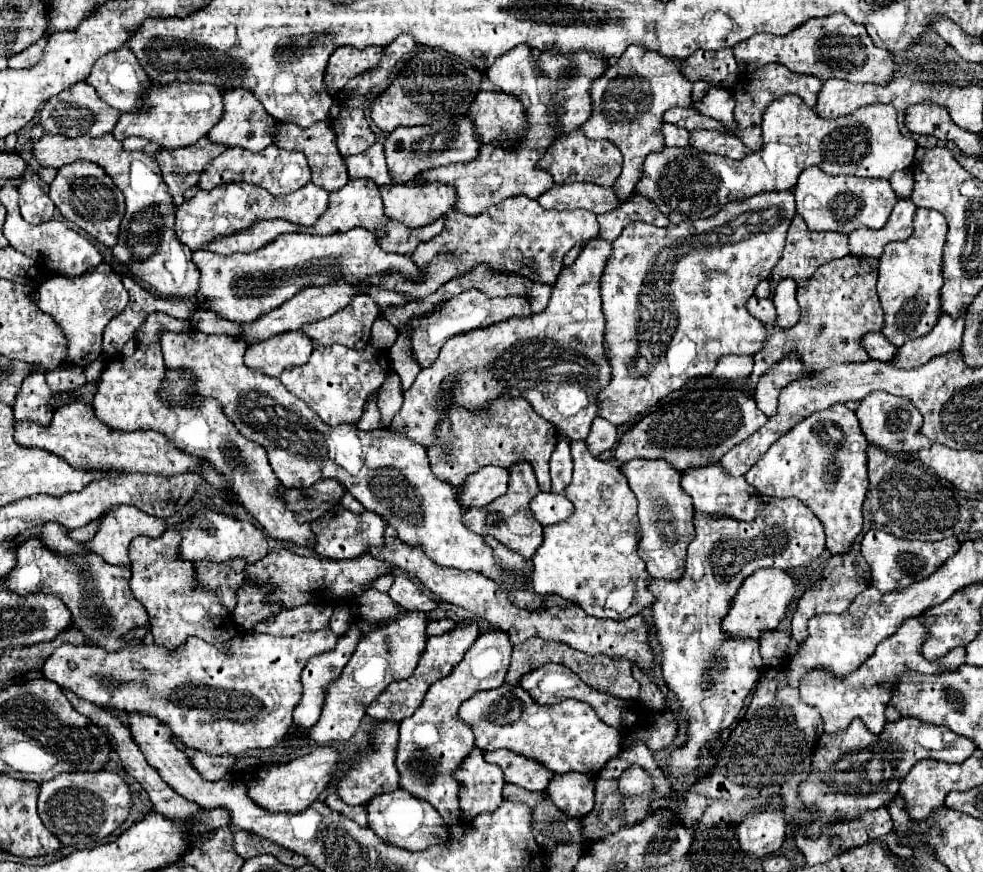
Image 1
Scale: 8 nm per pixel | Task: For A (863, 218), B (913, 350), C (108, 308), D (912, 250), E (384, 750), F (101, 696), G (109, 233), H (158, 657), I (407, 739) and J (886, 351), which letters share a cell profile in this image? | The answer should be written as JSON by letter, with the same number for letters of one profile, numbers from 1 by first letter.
{"A":1,"B":2,"C":3,"D":4,"E":5,"F":6,"G":7,"H":6,"I":8,"J":9}

